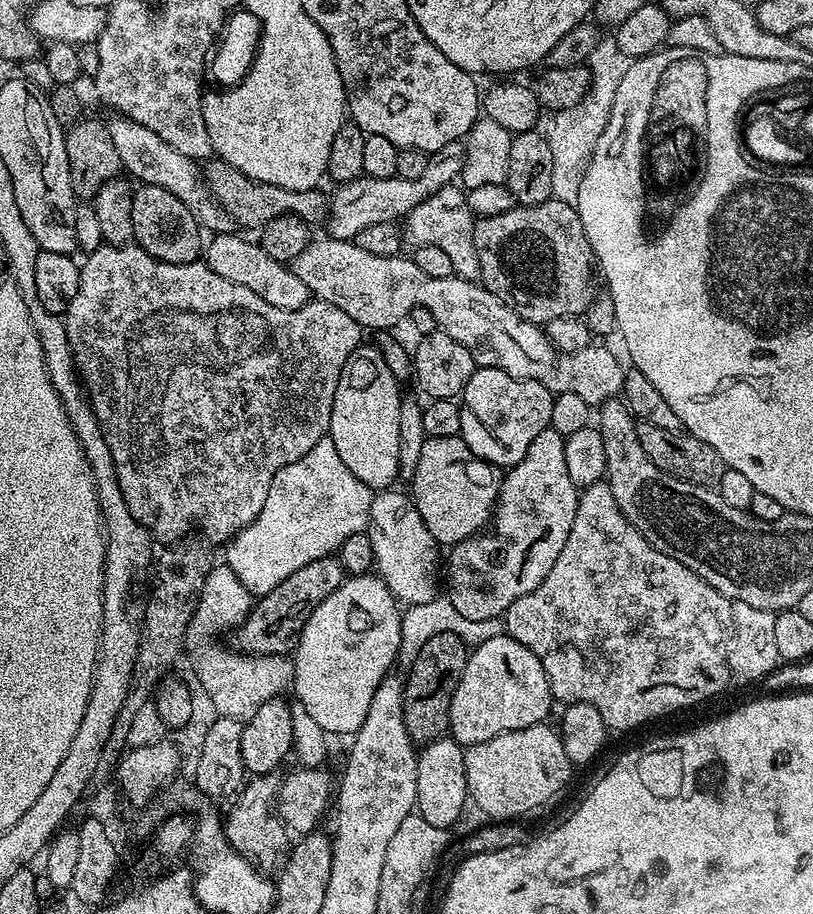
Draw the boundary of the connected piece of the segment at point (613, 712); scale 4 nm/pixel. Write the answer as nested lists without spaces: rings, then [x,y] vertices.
[[[597,482],[580,492],[578,510],[574,514],[574,526],[570,526],[570,538],[566,538],[566,546],[562,546],[562,554],[558,554],[558,562],[546,574],[546,578],[530,594],[522,594],[508,608],[502,617],[503,627],[507,635],[512,636],[526,650],[530,650],[542,662],[542,670],[546,670],[553,701],[564,700],[565,705],[589,703],[597,708],[605,720],[607,727],[624,732],[627,728],[636,728],[647,720],[656,720],[659,716],[668,716],[671,712],[680,712],[683,708],[692,708],[711,696],[716,696],[730,681],[730,669],[726,663],[726,649],[732,630],[733,601],[727,600],[714,586],[710,586],[694,570],[682,566],[678,558],[664,554],[656,549],[622,514],[618,502],[614,500],[612,487],[606,482]]]

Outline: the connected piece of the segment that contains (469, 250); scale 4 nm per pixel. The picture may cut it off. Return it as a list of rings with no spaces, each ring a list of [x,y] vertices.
[[[449,186],[430,194],[430,198],[426,198],[408,212],[402,228],[407,239],[413,240],[413,245],[439,246],[441,250],[446,250],[450,262],[454,262],[455,275],[460,276],[463,280],[479,281],[480,267],[478,266],[478,250],[476,249],[478,224],[468,205],[467,195],[459,187],[457,188]]]

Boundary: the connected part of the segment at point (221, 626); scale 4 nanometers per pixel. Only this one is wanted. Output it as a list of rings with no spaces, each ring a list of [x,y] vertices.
[[[227,564],[213,565],[203,581],[186,639],[190,646],[194,646],[197,685],[208,692],[219,716],[233,717],[241,722],[252,717],[263,702],[283,695],[292,677],[292,663],[285,655],[253,656],[232,648],[228,650],[212,640],[213,636],[228,629],[238,628],[253,603],[254,596]]]

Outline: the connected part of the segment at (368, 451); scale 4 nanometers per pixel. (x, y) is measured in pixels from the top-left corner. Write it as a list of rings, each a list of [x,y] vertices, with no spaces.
[[[364,344],[347,359],[342,374],[339,376],[338,389],[335,391],[328,438],[334,442],[335,450],[346,468],[359,481],[373,490],[389,489],[395,483],[393,481],[399,477],[399,415],[402,395],[402,389],[399,387],[401,388],[399,380],[386,364],[380,350]]]

